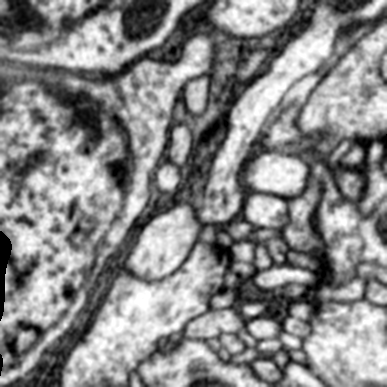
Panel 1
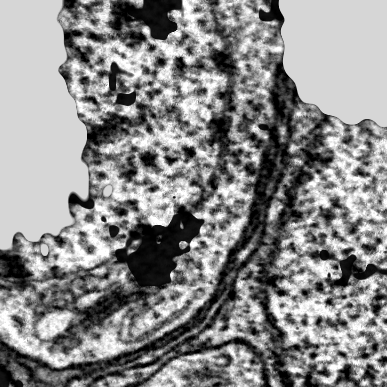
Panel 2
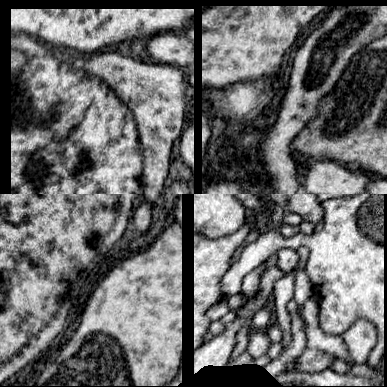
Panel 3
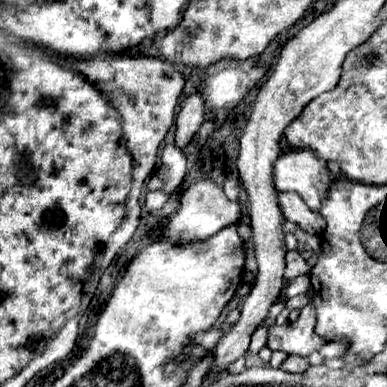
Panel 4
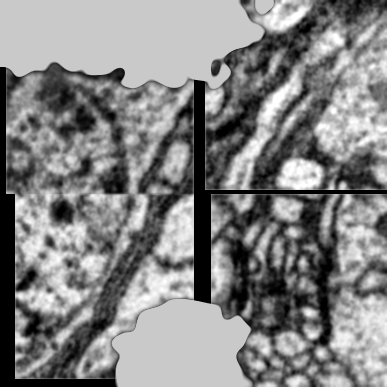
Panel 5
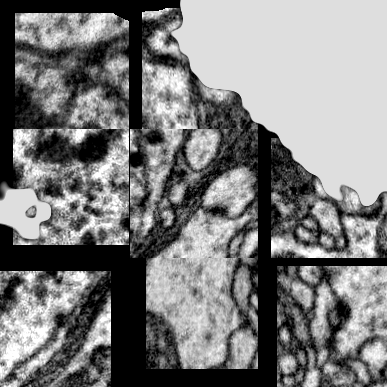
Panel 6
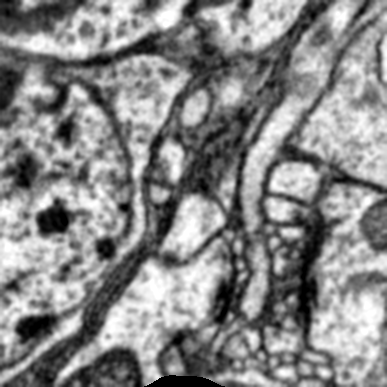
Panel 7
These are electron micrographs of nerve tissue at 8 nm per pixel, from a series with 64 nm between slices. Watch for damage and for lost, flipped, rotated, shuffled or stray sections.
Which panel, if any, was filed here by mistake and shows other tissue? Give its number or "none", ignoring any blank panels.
2

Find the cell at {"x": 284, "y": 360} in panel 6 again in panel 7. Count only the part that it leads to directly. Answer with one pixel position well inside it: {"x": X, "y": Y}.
{"x": 252, "y": 336}

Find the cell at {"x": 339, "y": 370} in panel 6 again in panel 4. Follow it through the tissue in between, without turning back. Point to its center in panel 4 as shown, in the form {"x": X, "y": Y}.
{"x": 295, "y": 364}

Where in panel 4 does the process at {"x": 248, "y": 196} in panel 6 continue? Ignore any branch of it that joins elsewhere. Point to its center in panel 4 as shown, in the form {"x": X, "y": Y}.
{"x": 205, "y": 207}

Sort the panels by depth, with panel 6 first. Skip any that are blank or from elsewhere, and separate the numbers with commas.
6, 3, 4, 7, 5, 1

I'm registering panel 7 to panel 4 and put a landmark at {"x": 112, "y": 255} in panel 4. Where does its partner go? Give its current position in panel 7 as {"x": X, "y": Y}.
{"x": 124, "y": 256}

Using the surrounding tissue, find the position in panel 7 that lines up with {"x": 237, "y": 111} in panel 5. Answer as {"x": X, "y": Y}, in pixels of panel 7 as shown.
{"x": 223, "y": 116}

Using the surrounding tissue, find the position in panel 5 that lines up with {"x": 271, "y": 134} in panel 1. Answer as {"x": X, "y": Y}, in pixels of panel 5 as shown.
{"x": 291, "y": 136}

